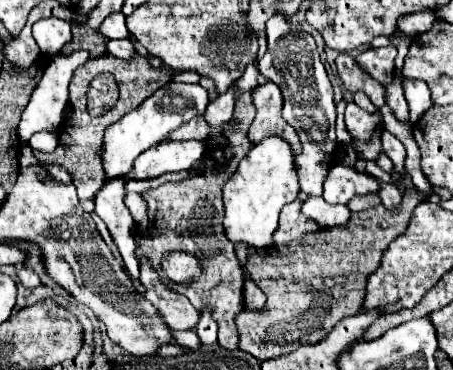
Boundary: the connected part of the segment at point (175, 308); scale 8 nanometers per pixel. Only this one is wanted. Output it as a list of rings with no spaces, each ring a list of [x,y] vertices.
[[[141,260],[139,280],[145,286],[143,298],[149,300],[157,308],[157,312],[161,312],[161,316],[165,316],[165,324],[169,324],[171,330],[195,330],[199,312],[183,294],[165,288],[147,260]]]

